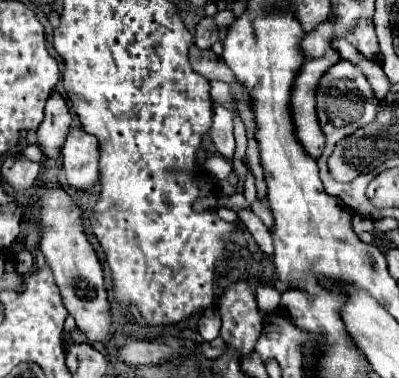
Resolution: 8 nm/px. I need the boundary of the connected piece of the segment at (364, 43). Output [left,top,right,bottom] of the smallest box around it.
[354,18,380,58]

